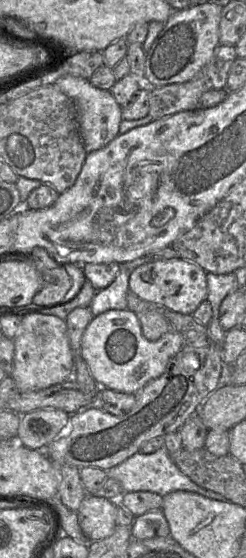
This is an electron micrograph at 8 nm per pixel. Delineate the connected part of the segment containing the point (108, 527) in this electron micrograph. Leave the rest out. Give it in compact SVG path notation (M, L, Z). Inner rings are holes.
M87 495L77 510L78 522L84 535L91 541L111 536L116 527L118 500Z

